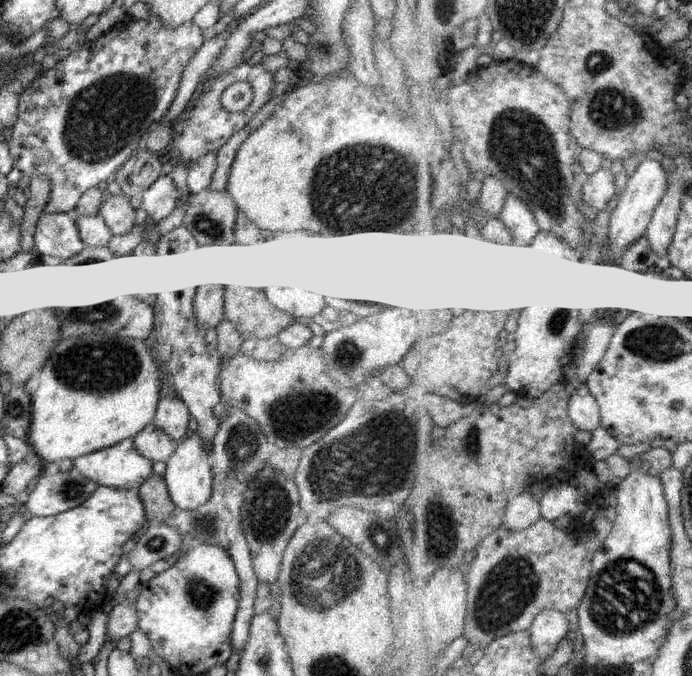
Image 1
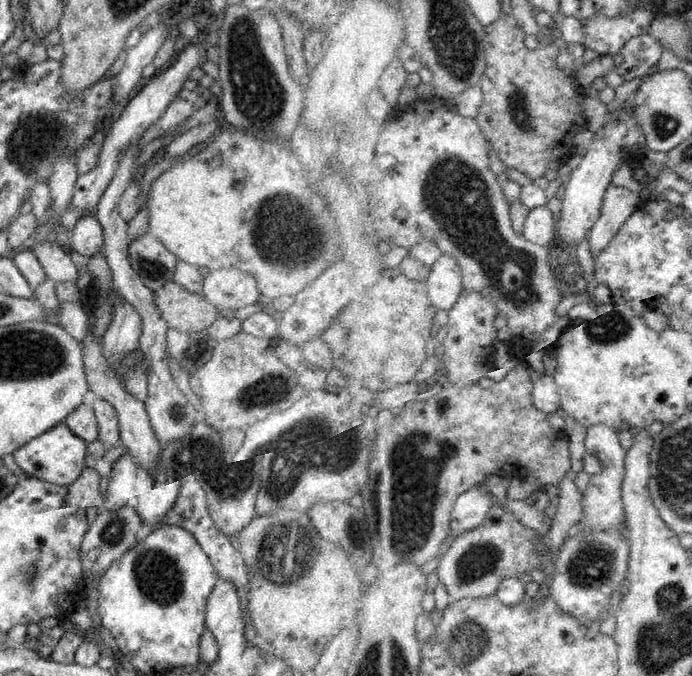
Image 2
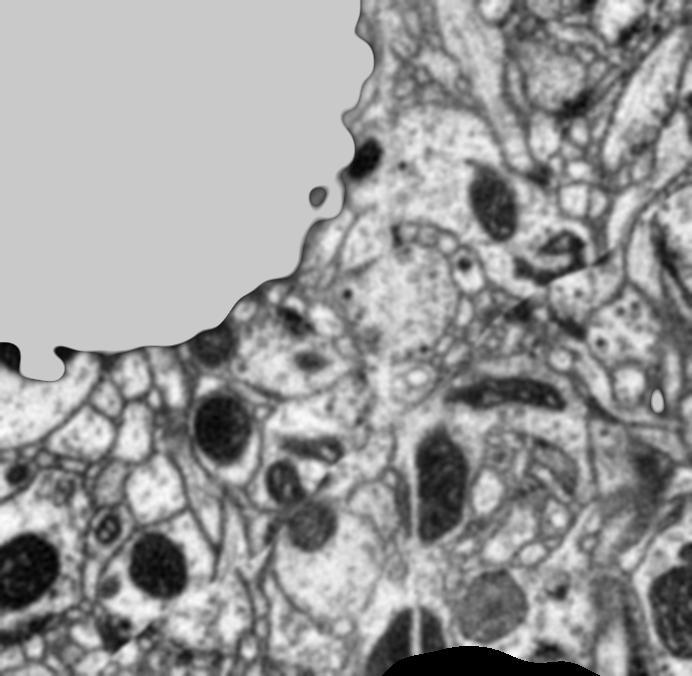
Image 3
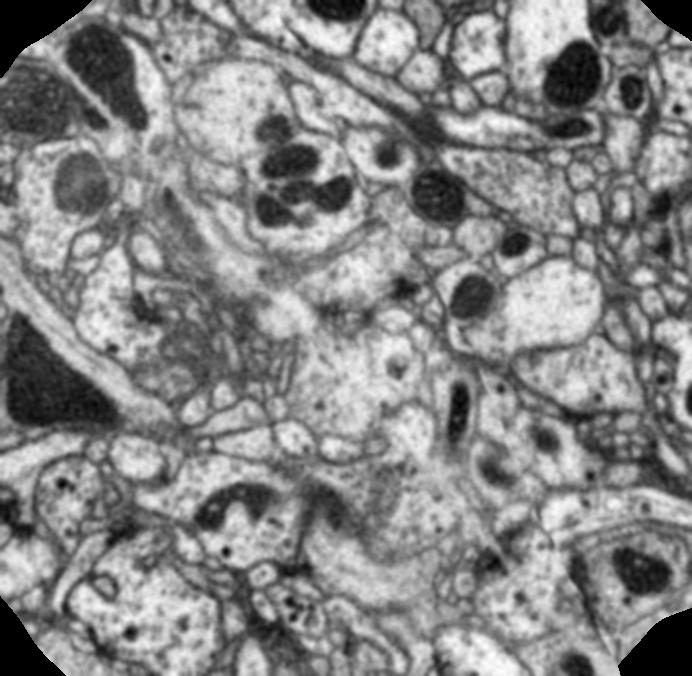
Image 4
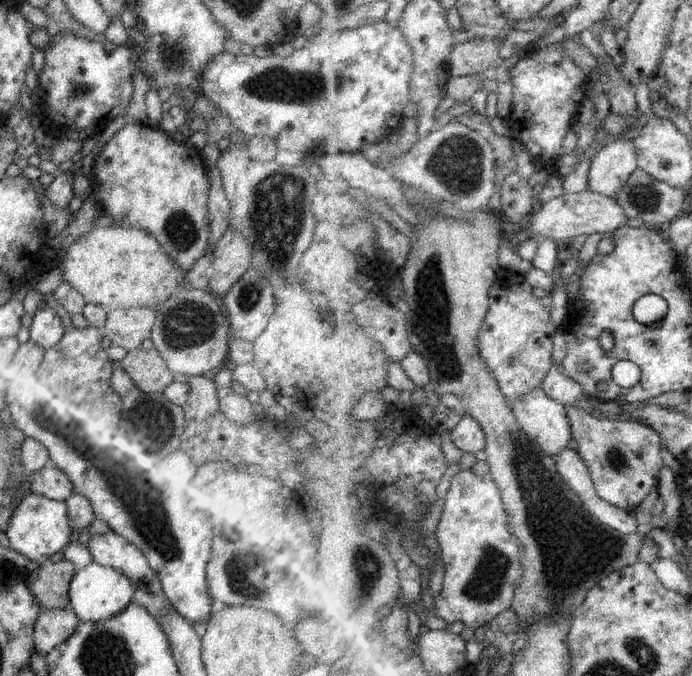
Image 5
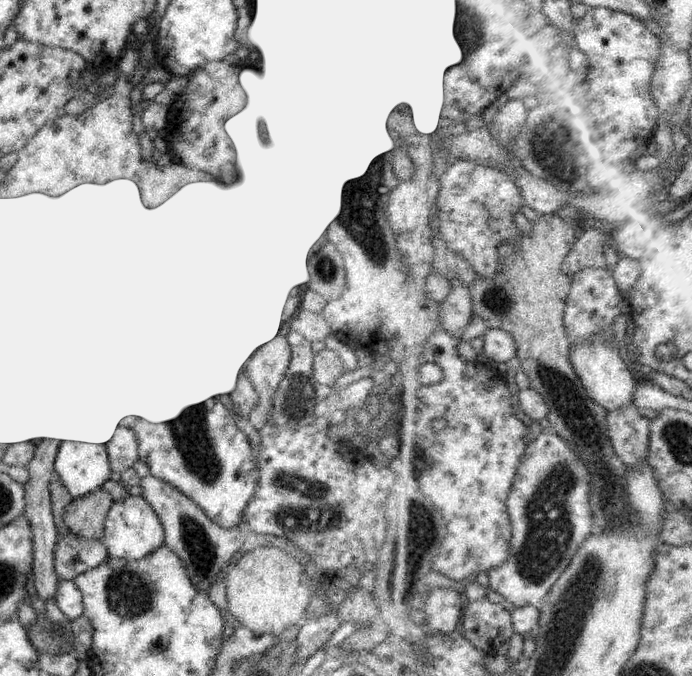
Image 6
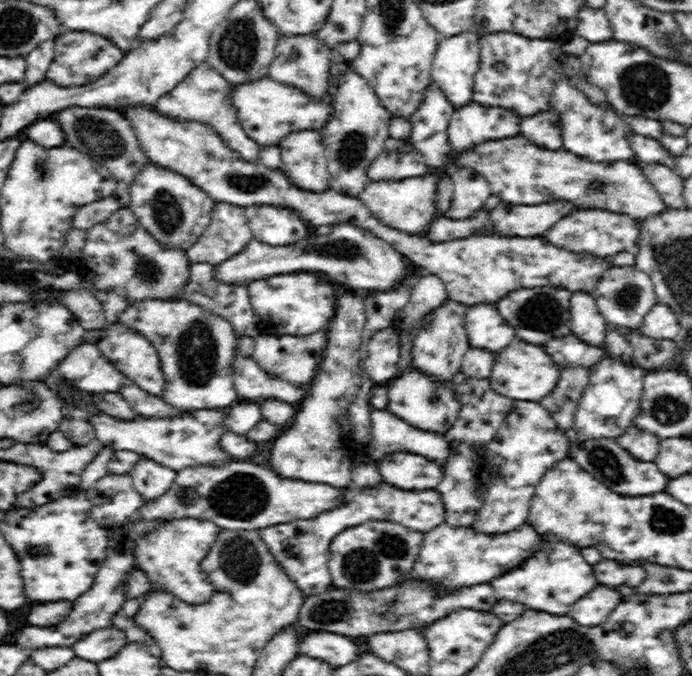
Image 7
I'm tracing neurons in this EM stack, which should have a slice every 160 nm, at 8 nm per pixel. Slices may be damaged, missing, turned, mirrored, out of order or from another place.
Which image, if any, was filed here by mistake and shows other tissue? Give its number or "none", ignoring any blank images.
7

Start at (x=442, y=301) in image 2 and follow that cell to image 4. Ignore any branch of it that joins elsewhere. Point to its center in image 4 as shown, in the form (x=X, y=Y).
(x=294, y=439)

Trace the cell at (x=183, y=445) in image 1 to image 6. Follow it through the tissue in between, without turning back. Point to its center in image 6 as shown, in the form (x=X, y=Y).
(x=132, y=530)

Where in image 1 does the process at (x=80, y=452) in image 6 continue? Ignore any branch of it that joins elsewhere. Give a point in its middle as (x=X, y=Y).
(x=119, y=467)

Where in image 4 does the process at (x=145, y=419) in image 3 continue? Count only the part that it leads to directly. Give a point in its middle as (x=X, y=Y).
(x=424, y=71)

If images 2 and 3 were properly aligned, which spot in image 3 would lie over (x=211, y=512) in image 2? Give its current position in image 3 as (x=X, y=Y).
(x=218, y=499)

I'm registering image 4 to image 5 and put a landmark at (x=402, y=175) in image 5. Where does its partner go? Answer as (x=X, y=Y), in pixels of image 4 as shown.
(x=421, y=568)

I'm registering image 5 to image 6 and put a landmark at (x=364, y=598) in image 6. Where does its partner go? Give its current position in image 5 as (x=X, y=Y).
(x=329, y=649)

